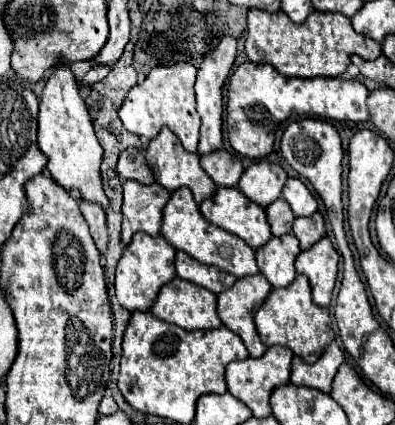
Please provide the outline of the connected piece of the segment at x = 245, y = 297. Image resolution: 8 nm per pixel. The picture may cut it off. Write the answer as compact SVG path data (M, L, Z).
M259 272L255 276L237 278L235 284L221 294L217 294L217 314L221 322L235 332L249 350L251 358L259 358L265 352L265 344L259 340L259 334L253 324L255 304L267 298L271 292L271 284Z

